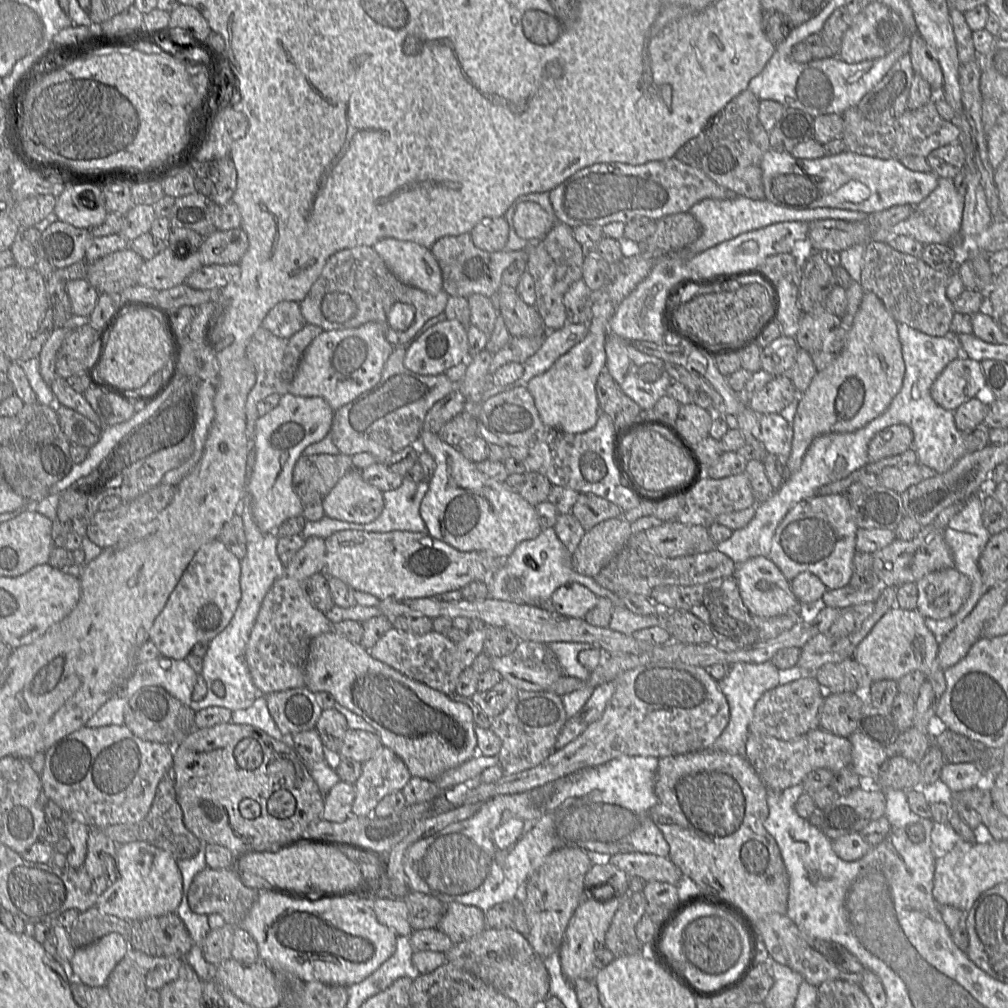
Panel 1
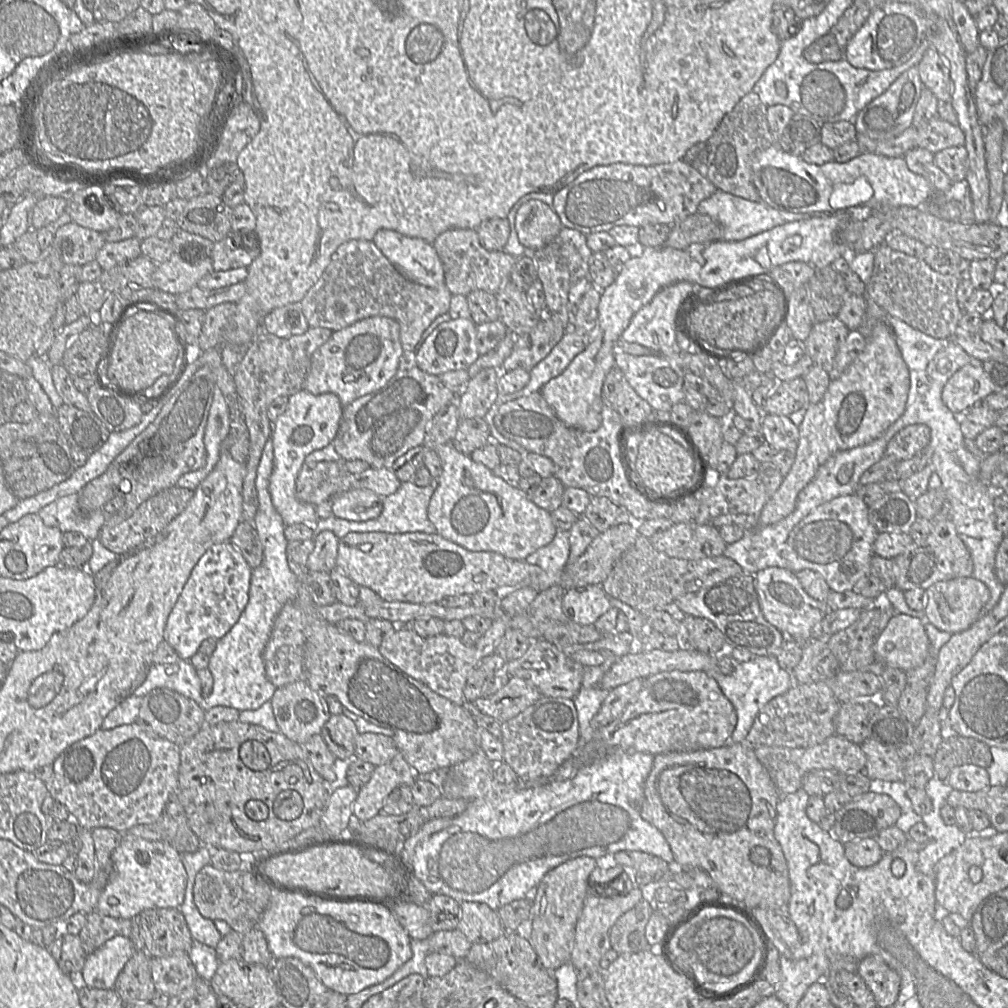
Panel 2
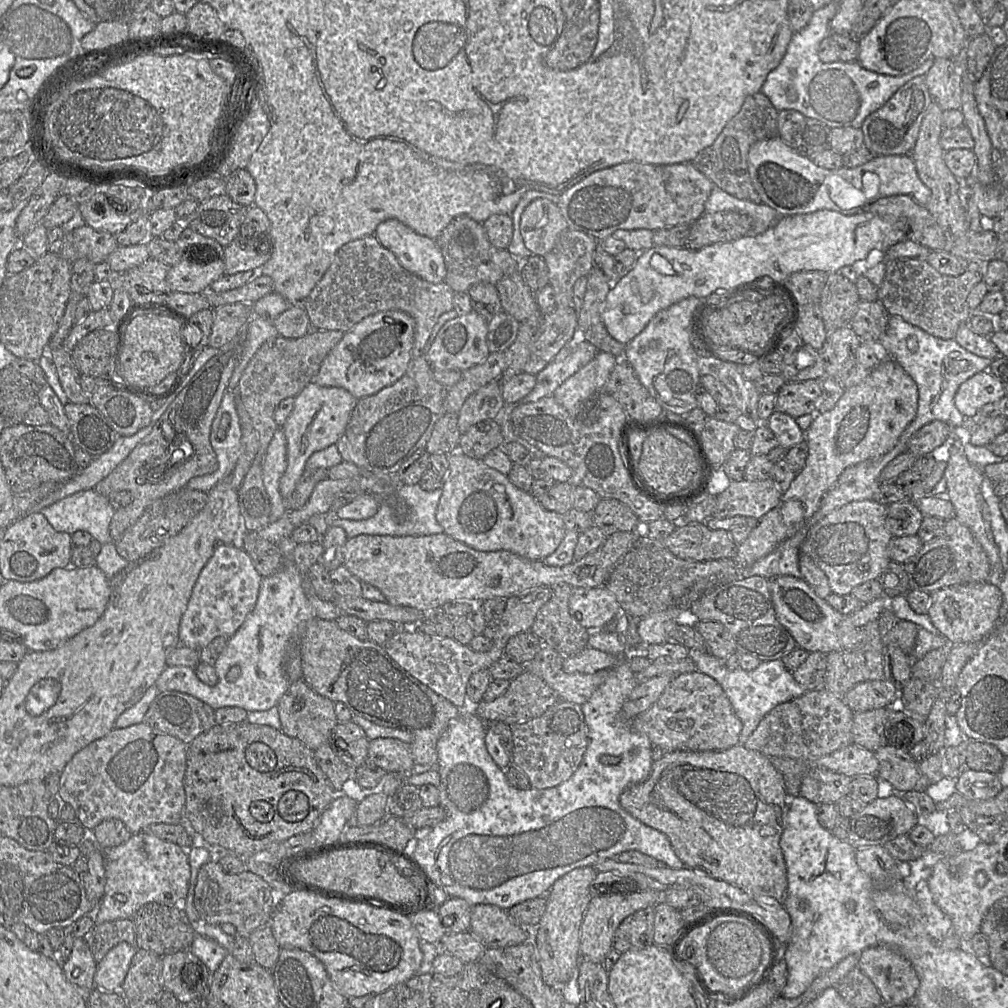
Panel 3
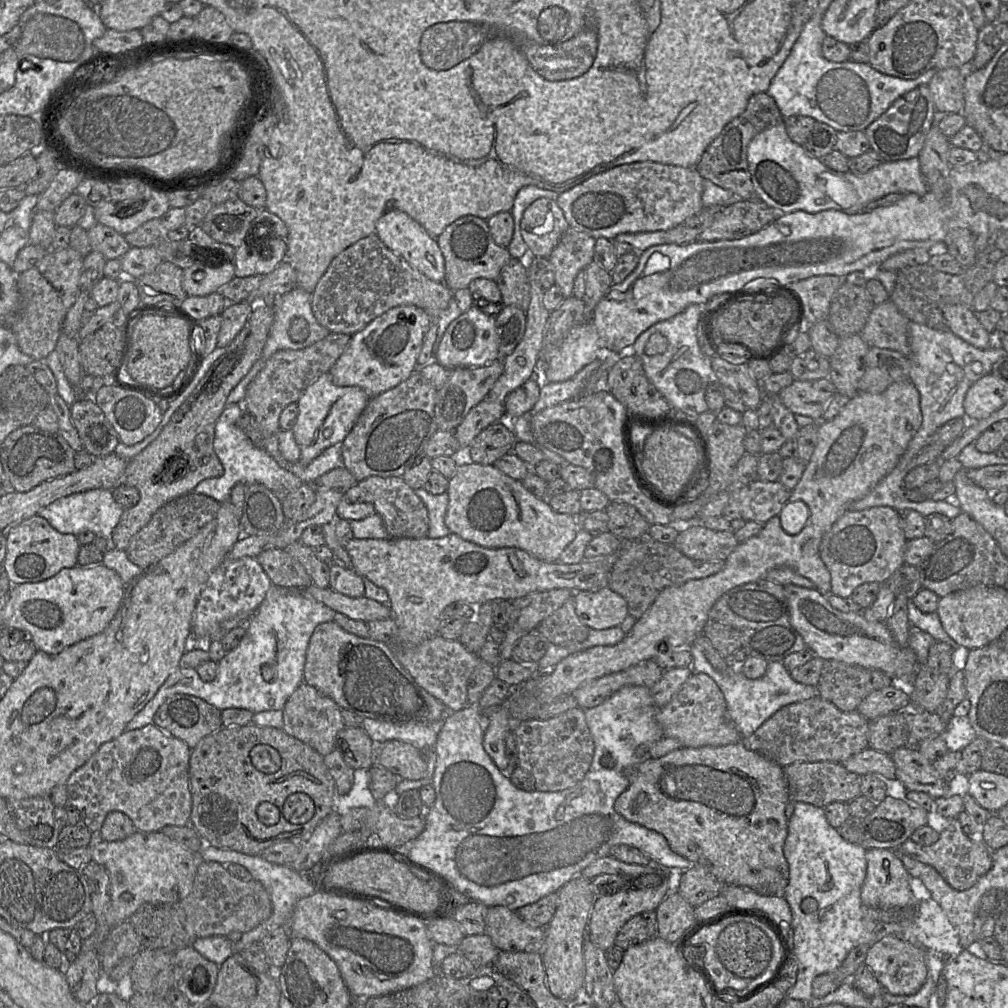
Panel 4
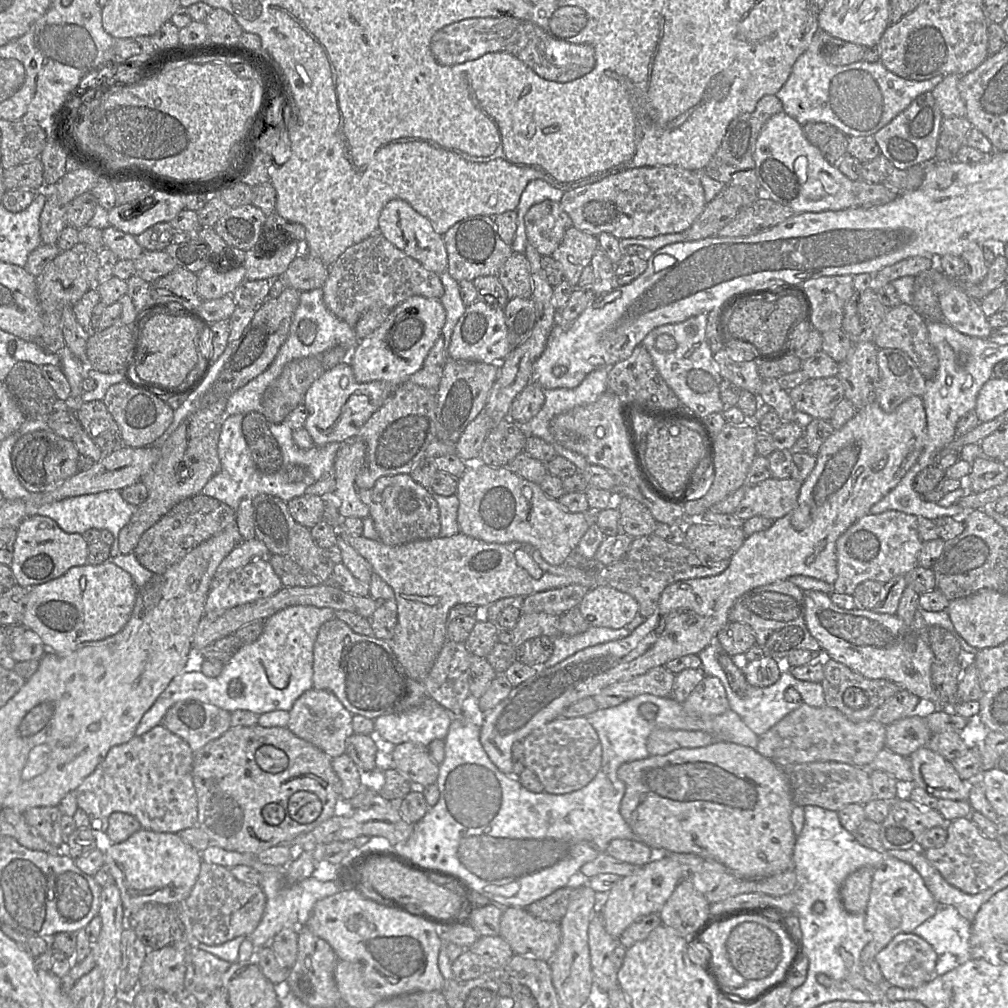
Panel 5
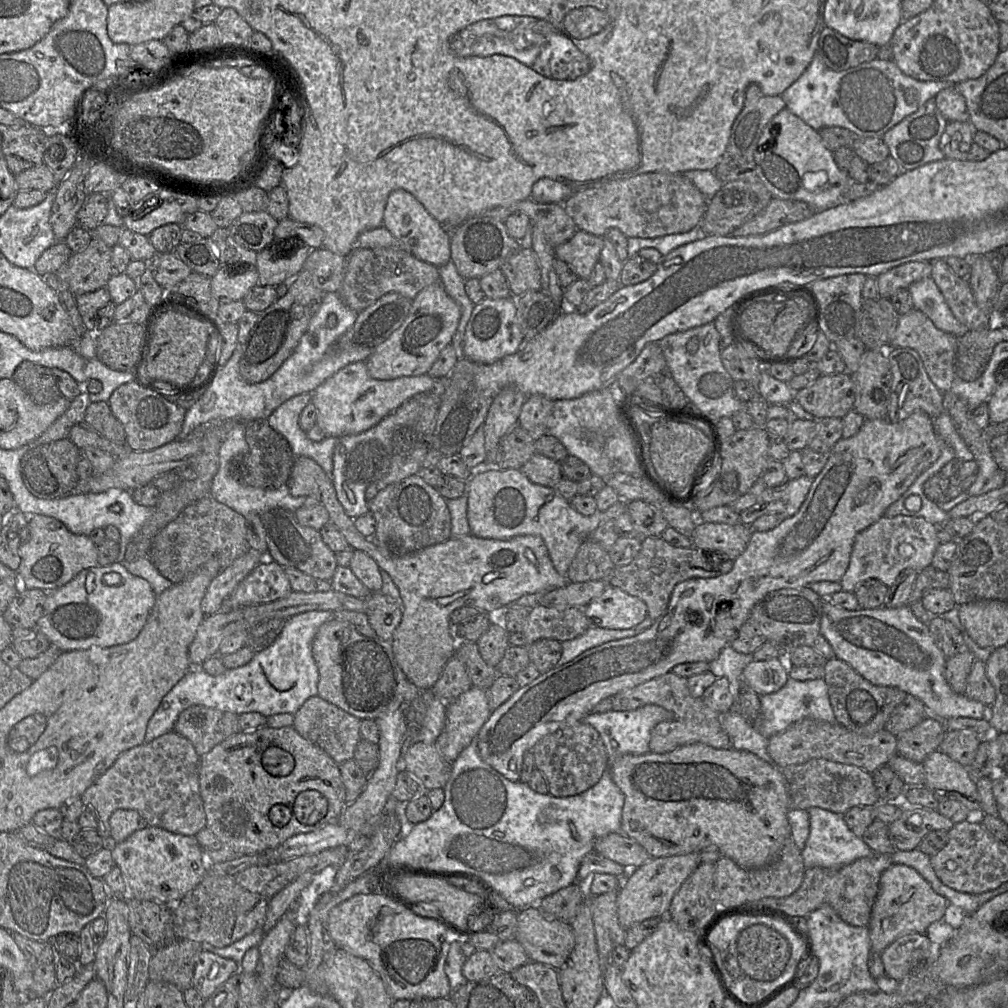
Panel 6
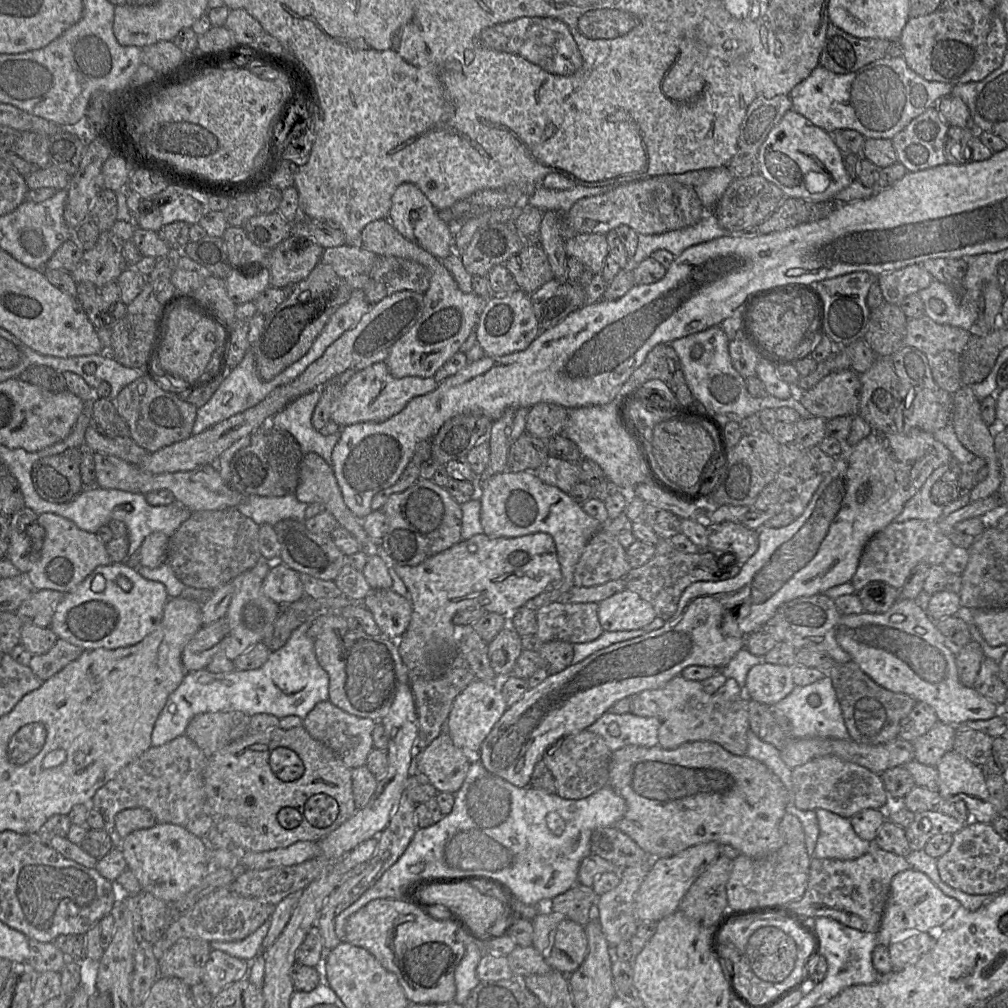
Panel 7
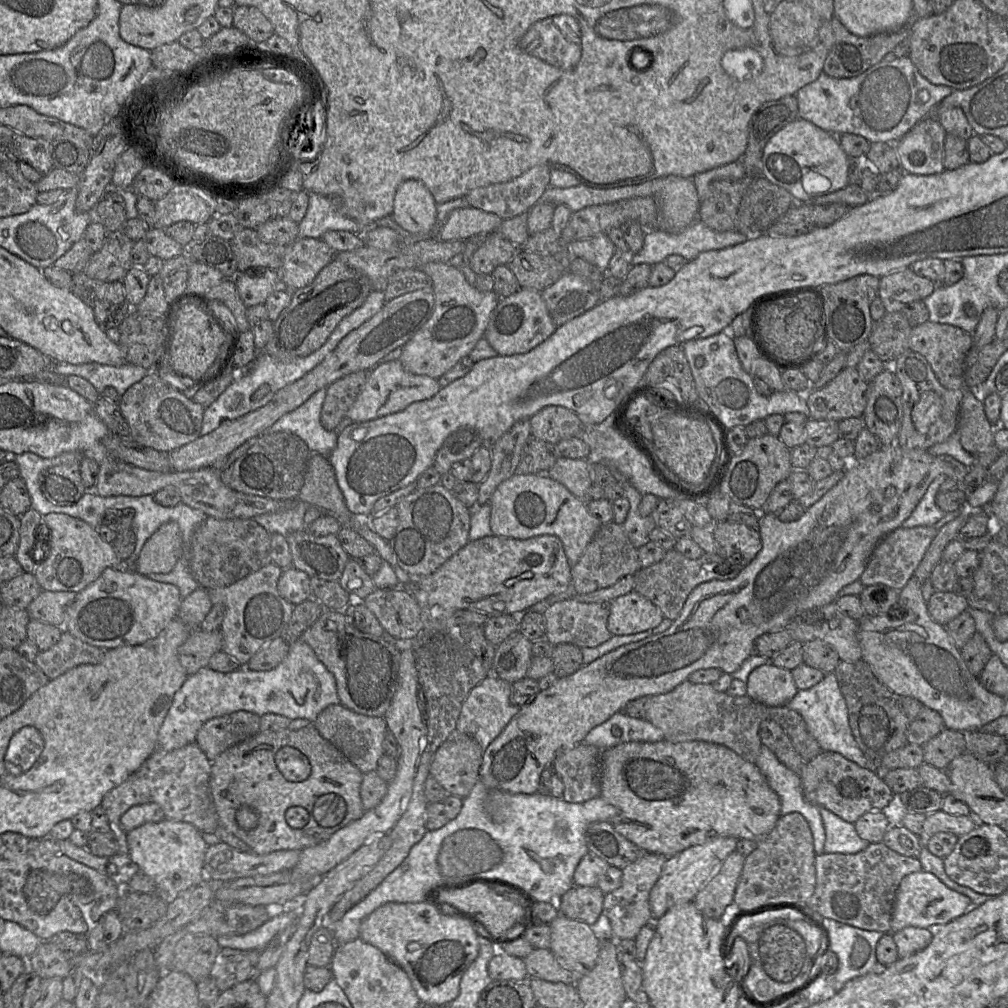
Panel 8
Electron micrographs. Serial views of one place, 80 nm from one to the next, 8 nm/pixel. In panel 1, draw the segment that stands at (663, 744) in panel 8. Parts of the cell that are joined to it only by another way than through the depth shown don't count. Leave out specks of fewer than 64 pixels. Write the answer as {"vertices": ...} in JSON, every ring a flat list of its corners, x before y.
{"vertices":[[704,749,687,754,660,758,658,760,654,790,657,803,650,809,649,816,660,829,669,845,668,858,678,867,682,875,692,879,701,891,711,893,731,903,745,918,748,926,756,935,757,943,760,943,761,937,756,923,770,914,786,914,789,877,775,840,764,827,764,822,769,815,767,804,768,790,759,776,744,756,732,755,714,749]]}

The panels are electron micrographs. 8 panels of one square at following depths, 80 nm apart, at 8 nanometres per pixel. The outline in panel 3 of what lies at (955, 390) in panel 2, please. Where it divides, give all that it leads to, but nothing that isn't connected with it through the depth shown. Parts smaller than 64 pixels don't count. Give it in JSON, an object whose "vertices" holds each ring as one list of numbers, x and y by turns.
{"vertices":[[986,370,973,375,959,386,954,404,968,420,974,418,983,406,1005,395,1002,384]]}

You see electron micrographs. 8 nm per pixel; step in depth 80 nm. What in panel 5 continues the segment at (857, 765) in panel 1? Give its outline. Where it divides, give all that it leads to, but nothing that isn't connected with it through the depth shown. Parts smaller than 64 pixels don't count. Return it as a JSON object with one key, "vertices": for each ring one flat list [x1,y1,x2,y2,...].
{"vertices":[[921,747,911,753,908,759,911,764,915,787,923,788,937,799,968,800,971,790,969,782,962,780,952,763,940,754,927,747]]}

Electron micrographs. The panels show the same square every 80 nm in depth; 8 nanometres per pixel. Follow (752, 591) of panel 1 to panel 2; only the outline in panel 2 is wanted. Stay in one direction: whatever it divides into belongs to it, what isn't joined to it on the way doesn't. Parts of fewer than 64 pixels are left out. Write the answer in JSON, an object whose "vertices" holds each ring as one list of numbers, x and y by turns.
{"vertices":[[768,567,755,575,755,588,759,604,765,619,798,644,810,640,813,627,820,622,829,611,825,602,819,602,809,596,803,589,796,574,788,569]]}

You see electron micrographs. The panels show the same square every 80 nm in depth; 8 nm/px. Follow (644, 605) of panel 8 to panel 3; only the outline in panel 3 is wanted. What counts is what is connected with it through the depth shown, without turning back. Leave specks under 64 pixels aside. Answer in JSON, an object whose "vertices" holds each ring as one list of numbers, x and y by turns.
{"vertices":[[604,586,573,588,569,598,570,615,585,629,603,629,622,613,616,597]]}

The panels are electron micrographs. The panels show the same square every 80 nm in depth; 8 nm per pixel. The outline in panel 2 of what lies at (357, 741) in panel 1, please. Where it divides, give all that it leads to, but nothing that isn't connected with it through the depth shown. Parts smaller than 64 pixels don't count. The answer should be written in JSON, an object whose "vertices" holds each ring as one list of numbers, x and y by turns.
{"vertices":[[359,733,355,741,354,756,374,766,388,763,398,753,393,739,382,734]]}

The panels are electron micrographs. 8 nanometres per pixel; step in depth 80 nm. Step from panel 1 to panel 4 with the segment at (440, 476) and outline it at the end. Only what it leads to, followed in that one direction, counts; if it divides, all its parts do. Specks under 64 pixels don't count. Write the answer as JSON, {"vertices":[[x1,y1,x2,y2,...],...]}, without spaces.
{"vertices":[[458,457,456,458,459,461,459,465,457,467,455,475,449,480,449,487,447,490,449,503,445,515,445,524,449,528,450,532,452,534,460,536,462,539,466,541,472,542,484,548,518,548,531,554,539,560,548,563,557,562,561,553,575,539,577,532,579,531,577,518,573,515,561,514,554,511,547,503,547,499,537,498,522,485,521,481,515,480,507,476,493,465,481,465,473,462,468,462,467,460,460,460]]}

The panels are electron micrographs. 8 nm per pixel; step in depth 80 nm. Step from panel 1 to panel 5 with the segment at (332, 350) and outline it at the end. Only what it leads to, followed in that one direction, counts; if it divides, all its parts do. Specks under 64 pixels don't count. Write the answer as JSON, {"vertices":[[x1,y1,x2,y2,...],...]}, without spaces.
{"vertices":[[413,296,393,308,385,322,370,336,359,341,348,362,358,383,386,382,396,387,408,382,410,377,423,368,424,361,439,338,446,321,446,311,440,299]]}

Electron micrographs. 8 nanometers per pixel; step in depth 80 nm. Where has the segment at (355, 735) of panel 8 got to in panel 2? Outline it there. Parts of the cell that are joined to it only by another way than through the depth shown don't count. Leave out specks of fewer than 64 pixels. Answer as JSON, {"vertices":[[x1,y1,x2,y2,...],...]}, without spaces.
{"vertices":[[305,680,277,688,270,703,281,733,299,745,304,744,311,736,320,734,331,717,323,697,315,693]]}

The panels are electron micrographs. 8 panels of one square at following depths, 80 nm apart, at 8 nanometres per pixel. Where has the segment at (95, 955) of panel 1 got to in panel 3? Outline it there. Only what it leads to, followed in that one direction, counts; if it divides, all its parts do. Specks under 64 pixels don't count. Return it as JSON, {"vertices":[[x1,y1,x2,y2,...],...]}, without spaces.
{"vertices":[[120,942,113,947,97,964,94,975,95,989,105,992,118,991,137,950,135,945,130,945,127,942]]}

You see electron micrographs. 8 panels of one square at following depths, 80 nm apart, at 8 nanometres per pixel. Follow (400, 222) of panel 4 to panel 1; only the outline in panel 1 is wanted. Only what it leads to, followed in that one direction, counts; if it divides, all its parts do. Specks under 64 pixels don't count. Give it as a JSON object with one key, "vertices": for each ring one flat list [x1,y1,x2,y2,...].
{"vertices":[[395,238,381,239,372,247,405,284,431,295,443,290,441,268,430,249]]}

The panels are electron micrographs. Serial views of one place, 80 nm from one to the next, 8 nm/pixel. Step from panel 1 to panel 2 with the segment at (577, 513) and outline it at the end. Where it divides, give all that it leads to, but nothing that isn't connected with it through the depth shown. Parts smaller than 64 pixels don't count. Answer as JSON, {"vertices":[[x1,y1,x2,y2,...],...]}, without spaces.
{"vertices":[[591,496,588,506,580,517,589,521,599,532,634,521,623,506,615,504,604,496]]}

